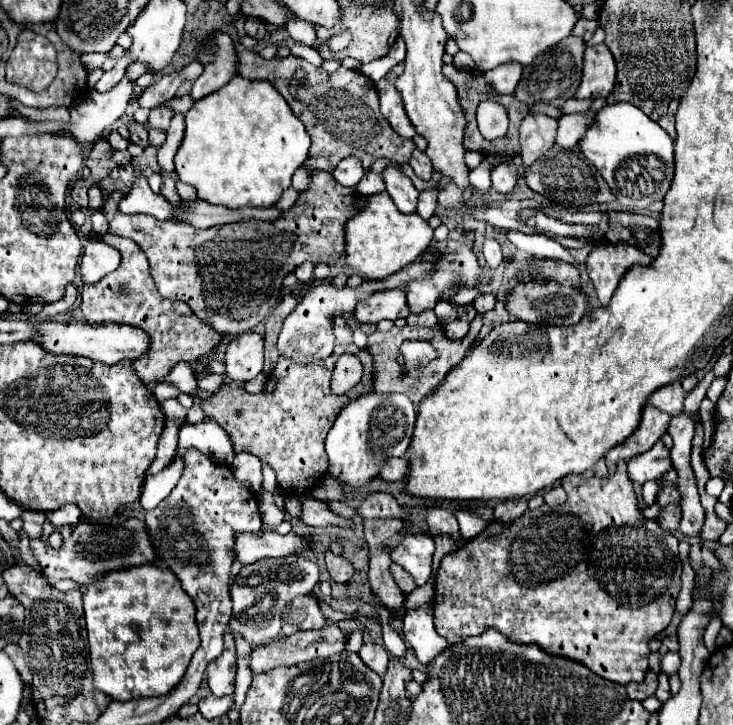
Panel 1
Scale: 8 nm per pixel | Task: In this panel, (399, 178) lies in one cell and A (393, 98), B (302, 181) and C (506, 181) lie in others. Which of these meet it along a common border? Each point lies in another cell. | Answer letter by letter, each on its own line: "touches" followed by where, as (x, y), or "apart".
A: apart
B: apart
C: apart

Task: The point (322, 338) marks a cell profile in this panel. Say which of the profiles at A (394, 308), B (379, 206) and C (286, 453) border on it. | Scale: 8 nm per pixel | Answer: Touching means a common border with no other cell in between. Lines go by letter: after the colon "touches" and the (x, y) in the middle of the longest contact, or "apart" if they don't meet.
A: touches (371, 293)
B: touches (394, 273)
C: touches (332, 350)

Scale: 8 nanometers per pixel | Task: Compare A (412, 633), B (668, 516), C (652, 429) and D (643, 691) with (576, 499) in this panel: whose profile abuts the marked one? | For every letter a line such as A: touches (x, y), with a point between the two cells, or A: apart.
A: touches (434, 625)
B: touches (662, 528)
C: touches (615, 467)
D: touches (639, 681)

